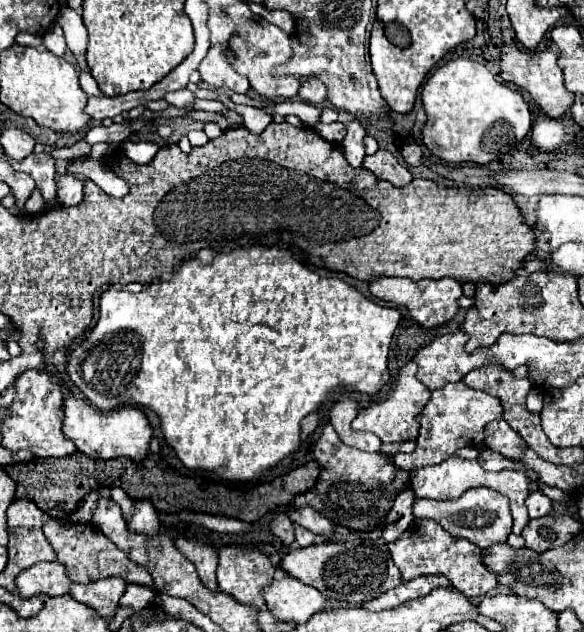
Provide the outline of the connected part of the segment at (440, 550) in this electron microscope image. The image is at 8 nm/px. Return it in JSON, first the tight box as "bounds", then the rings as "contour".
{"bounds":[387,520,497,598],"contour":[[[413,520],[413,524],[395,542],[389,542],[387,548],[393,550],[391,558],[399,568],[403,582],[413,580],[417,576],[441,574],[451,582],[455,590],[459,590],[467,598],[479,598],[497,586],[495,574],[491,574],[479,558],[479,548],[469,540],[453,538],[433,520]]]}

